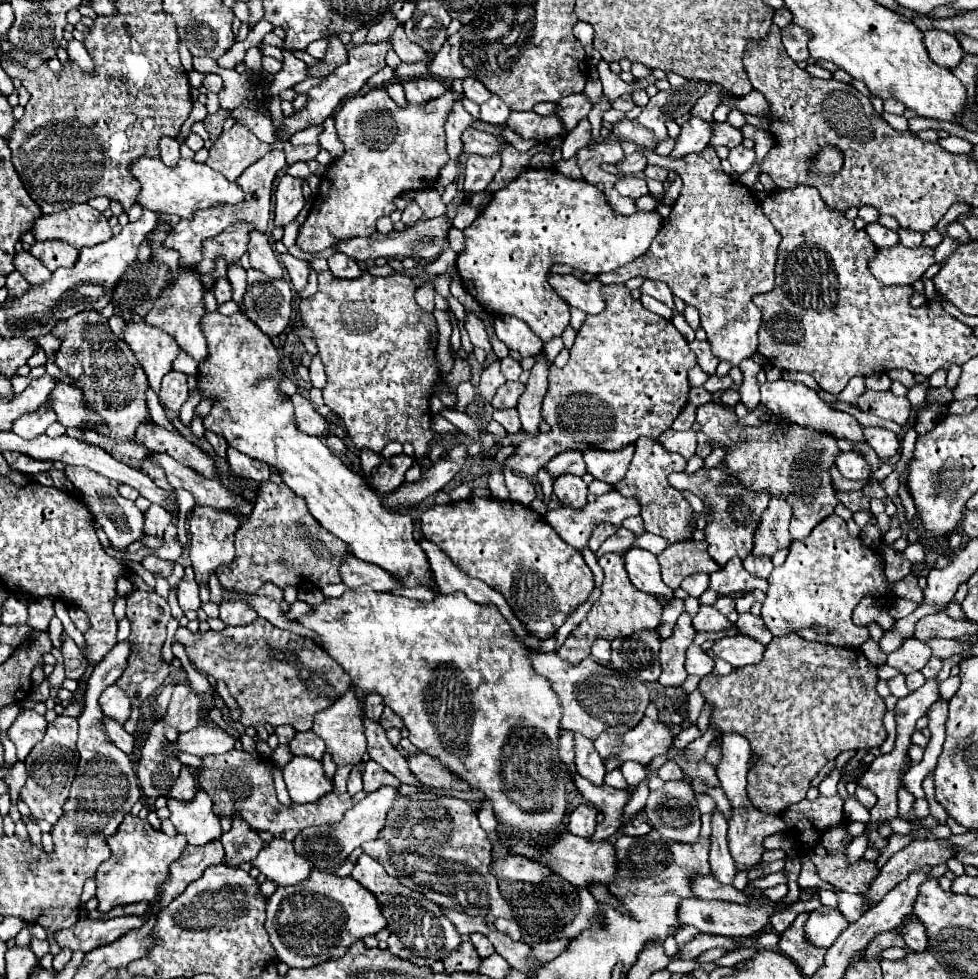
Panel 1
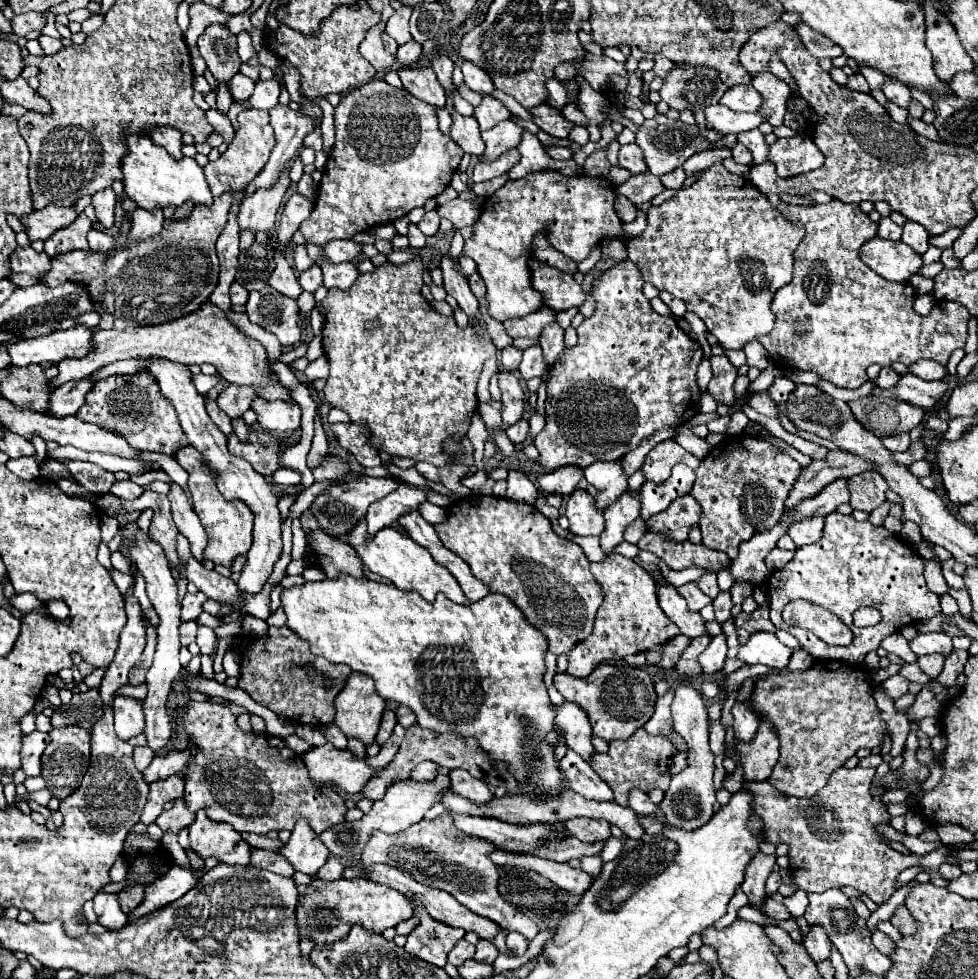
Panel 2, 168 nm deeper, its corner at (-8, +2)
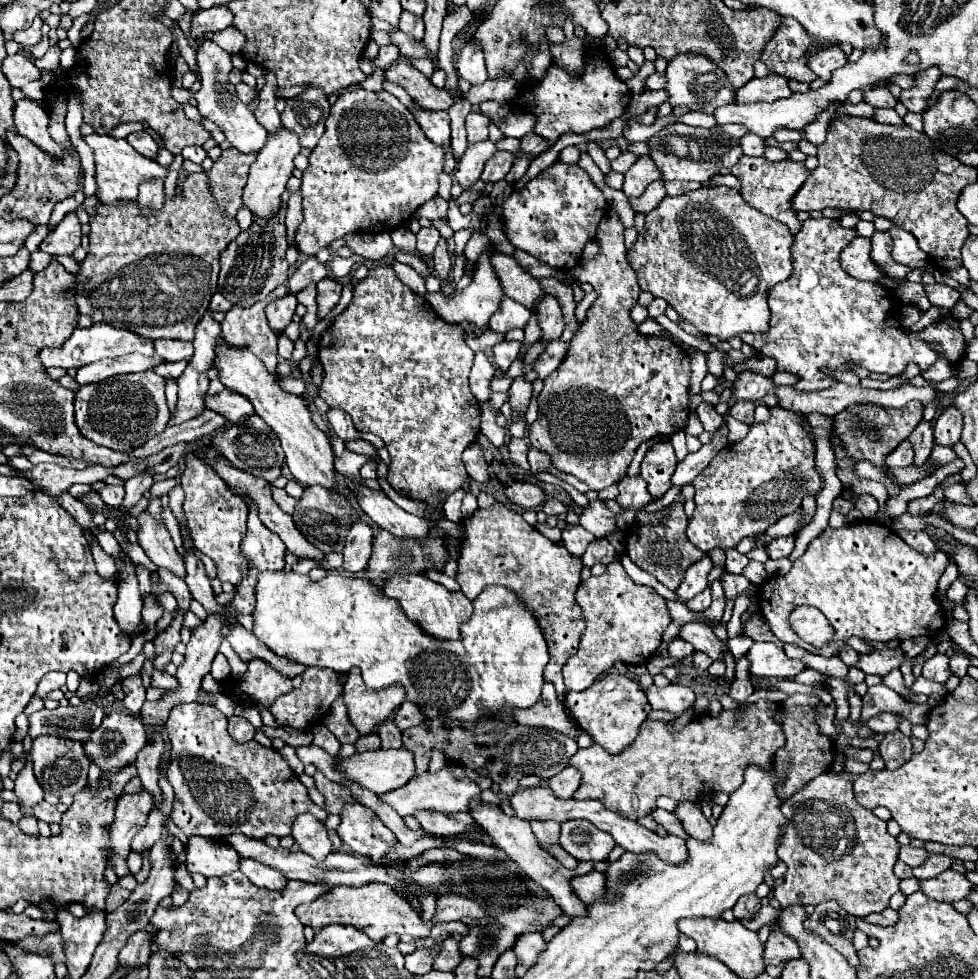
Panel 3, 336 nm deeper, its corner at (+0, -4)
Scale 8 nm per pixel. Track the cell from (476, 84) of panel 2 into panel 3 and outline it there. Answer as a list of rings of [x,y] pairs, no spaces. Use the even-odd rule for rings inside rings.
[[[473,37],[467,39],[467,43],[465,43],[455,67],[457,67],[459,75],[465,81],[469,81],[471,85],[479,85],[479,83],[485,83],[489,79],[481,45]]]

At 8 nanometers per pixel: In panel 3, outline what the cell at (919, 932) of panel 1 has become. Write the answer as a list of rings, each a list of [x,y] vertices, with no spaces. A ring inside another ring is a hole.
[[[891,907],[885,909],[885,911],[881,911],[881,913],[873,913],[873,915],[864,917],[865,921],[869,921],[869,923],[873,923],[873,925],[881,925],[881,927],[893,925],[893,923],[897,923],[897,919],[899,919],[899,915],[897,915],[897,911],[893,911]]]

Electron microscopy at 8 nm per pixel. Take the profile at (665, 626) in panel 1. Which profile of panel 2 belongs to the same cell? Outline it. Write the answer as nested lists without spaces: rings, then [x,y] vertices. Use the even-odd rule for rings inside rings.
[[[687,583],[687,585],[679,587],[679,593],[687,599],[689,611],[693,611],[693,613],[699,613],[705,605],[711,603],[711,599],[701,589],[697,589],[697,585],[693,585],[693,583]]]

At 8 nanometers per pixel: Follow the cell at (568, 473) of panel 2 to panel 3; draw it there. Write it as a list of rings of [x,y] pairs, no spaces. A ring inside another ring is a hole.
[[[515,481],[505,489],[505,495],[509,497],[511,503],[521,507],[523,511],[535,509],[545,501],[545,493],[539,483],[525,483],[525,481]]]

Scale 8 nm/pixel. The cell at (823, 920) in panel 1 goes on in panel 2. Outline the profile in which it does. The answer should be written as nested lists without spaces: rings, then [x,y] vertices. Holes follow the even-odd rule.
[[[813,925],[803,941],[803,947],[807,949],[807,953],[813,961],[823,961],[831,955],[833,943],[831,943],[829,935],[821,929],[821,925]]]

